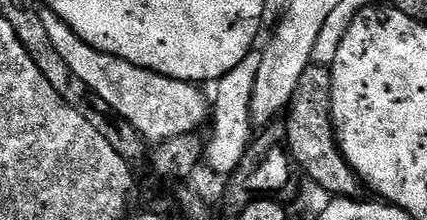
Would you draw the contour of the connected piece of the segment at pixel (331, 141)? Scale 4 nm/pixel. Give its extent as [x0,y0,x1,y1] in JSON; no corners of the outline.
[286,65,342,170]

